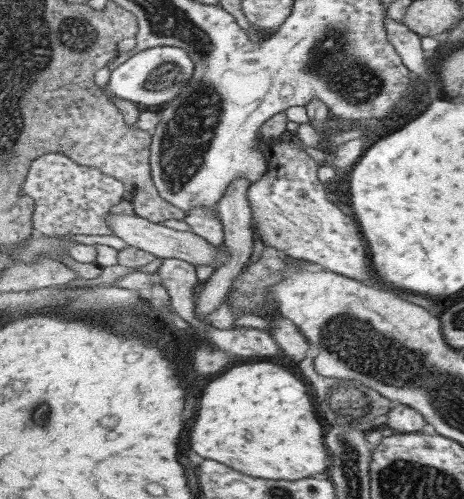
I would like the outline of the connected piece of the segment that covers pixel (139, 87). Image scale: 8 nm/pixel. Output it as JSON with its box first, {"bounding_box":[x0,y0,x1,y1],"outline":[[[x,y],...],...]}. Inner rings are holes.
{"bounding_box":[103,45,195,110],"outline":[[[171,45],[153,47],[133,55],[113,70],[111,80],[103,92],[110,100],[117,97],[117,99],[135,101],[141,108],[160,110],[185,91],[185,87],[189,85],[195,73],[194,69],[195,65],[190,54],[181,47]]]}

